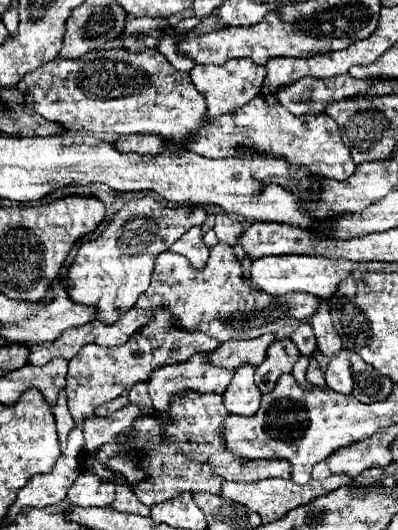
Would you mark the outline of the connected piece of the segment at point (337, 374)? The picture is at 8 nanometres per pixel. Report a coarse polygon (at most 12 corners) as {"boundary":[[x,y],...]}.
{"boundary":[[341,349],[327,365],[325,381],[349,395],[353,389],[351,351]]}

